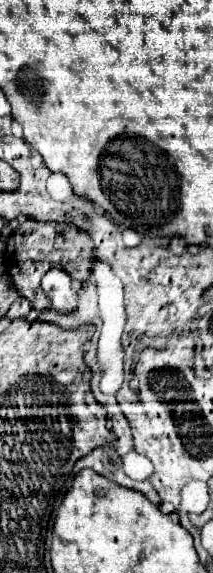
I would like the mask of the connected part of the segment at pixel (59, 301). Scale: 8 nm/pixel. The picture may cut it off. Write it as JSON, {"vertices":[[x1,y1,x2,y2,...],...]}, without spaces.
{"vertices":[[51,268,43,280,41,280,45,296,51,300,51,308,57,312,71,312,77,302,75,302,75,290,71,288,71,278,65,270,61,268]]}

